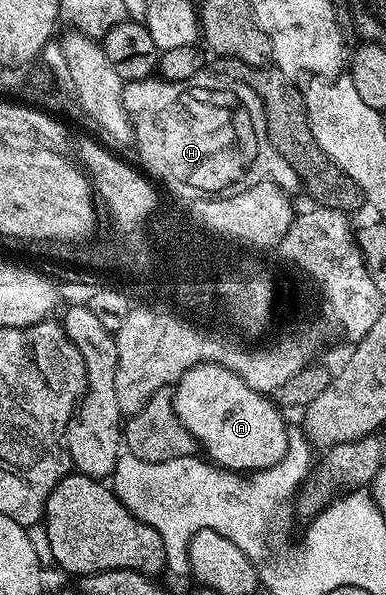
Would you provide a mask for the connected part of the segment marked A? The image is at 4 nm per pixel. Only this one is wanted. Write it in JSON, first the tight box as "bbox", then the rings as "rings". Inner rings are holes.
{"bbox":[174,363,289,469],"rings":[[[201,363],[183,373],[174,386],[174,400],[180,422],[221,469],[269,469],[286,455],[289,426],[284,425],[285,414],[276,401],[246,387],[222,363]]]}

